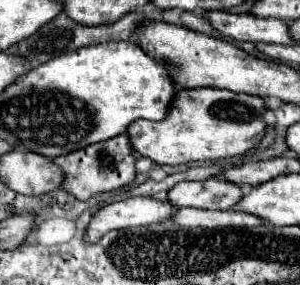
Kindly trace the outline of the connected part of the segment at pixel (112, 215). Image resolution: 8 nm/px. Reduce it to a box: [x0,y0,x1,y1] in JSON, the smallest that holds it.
[85,196,177,242]

